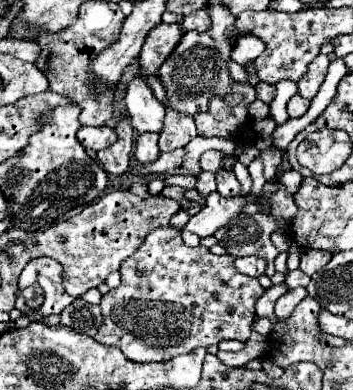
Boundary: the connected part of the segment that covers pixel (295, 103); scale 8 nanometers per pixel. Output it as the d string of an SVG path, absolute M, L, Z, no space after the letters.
M295 94L295 96L287 102L287 112L289 112L291 118L299 118L299 116L303 116L303 114L309 110L309 106L311 106L311 100L305 100L303 96Z

